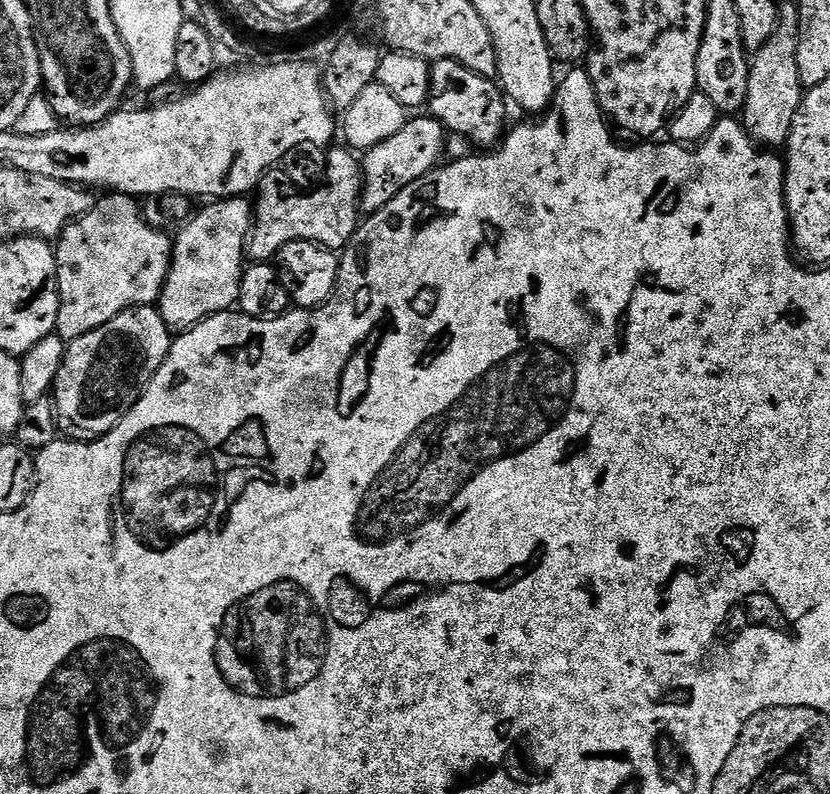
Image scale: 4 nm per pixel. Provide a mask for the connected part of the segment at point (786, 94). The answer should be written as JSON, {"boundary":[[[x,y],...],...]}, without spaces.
{"boundary":[[[795,3],[779,5],[780,25],[770,34],[766,46],[751,57],[748,66],[748,93],[742,109],[742,123],[757,146],[780,150],[787,145],[794,126],[794,114],[804,101],[805,88],[798,78],[798,40],[800,38],[800,9]]]}

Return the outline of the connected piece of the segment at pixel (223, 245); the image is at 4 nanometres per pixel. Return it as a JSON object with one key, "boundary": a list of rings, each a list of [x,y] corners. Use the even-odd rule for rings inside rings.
{"boundary":[[[244,198],[212,200],[205,204],[208,205],[197,216],[195,213],[180,233],[175,233],[168,277],[160,292],[160,313],[166,326],[176,334],[187,332],[208,316],[235,309],[240,298],[253,205]]]}

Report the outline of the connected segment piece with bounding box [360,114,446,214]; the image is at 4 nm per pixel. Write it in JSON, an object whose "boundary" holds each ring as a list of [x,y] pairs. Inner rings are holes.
{"boundary":[[[420,115],[424,116],[418,117],[417,120],[416,117],[409,119],[408,124],[402,126],[402,130],[398,130],[398,134],[394,134],[394,138],[386,138],[386,142],[380,142],[378,146],[363,153],[362,187],[360,189],[361,213],[371,214],[382,210],[382,206],[386,206],[391,200],[398,198],[398,194],[402,194],[402,190],[406,190],[406,186],[410,186],[410,182],[418,182],[418,178],[422,178],[441,163],[446,143],[446,129],[437,120],[433,120],[431,115]]]}

